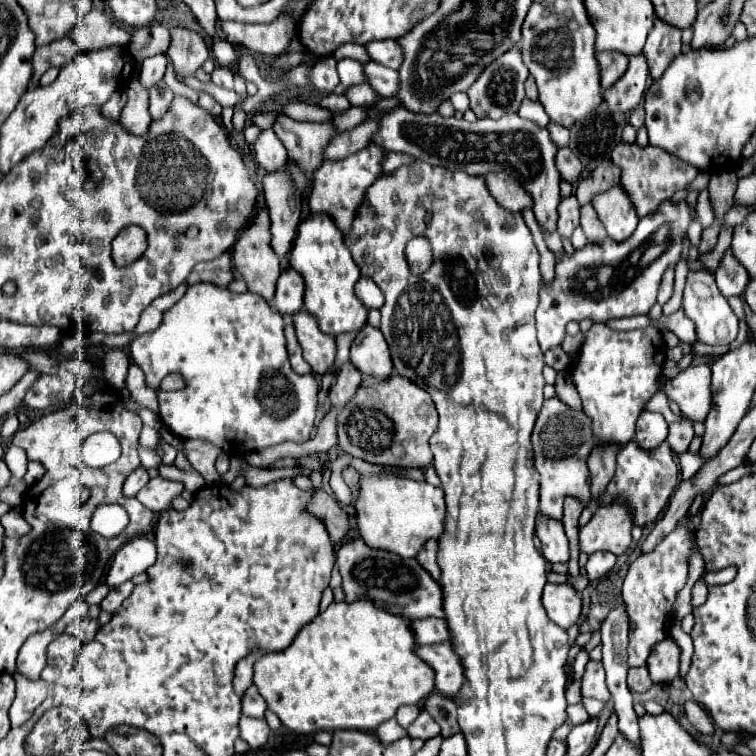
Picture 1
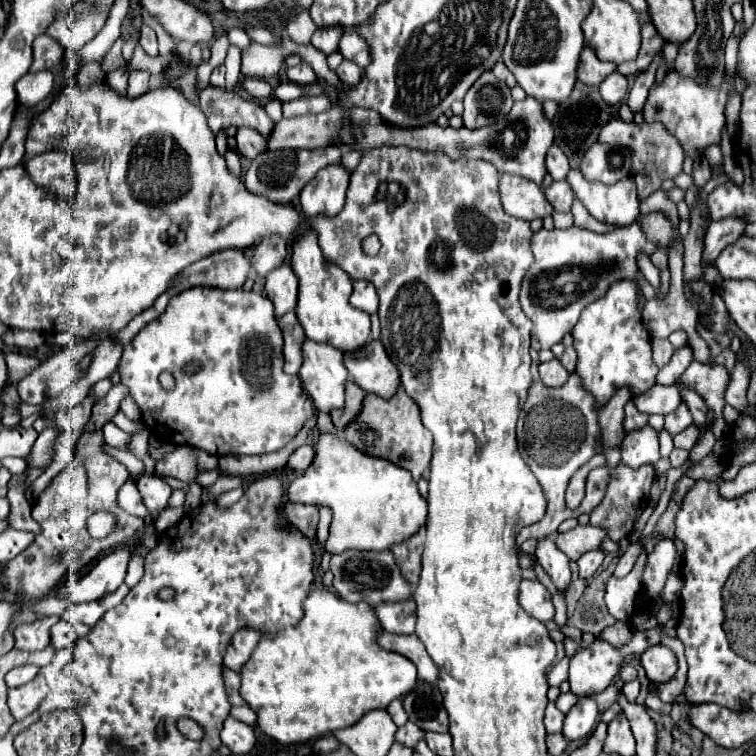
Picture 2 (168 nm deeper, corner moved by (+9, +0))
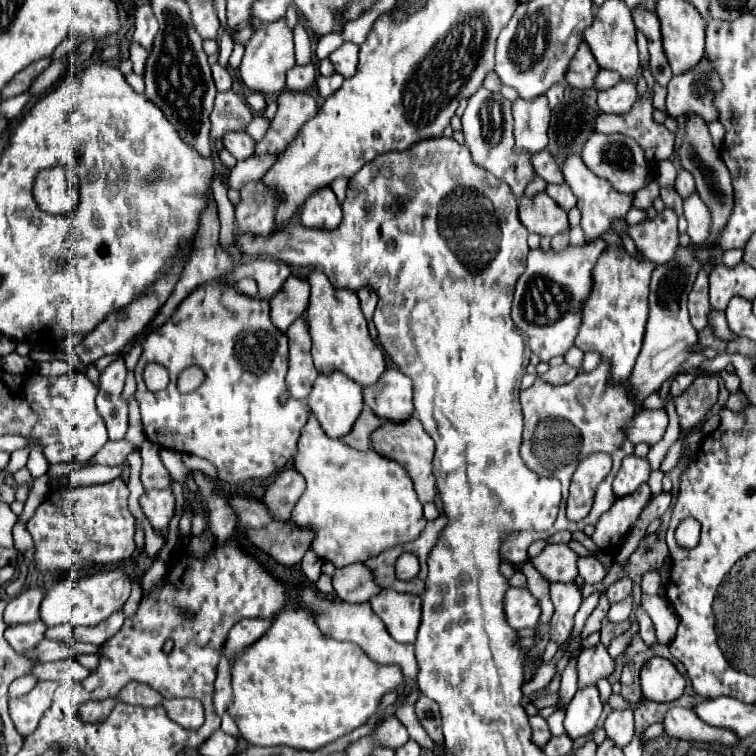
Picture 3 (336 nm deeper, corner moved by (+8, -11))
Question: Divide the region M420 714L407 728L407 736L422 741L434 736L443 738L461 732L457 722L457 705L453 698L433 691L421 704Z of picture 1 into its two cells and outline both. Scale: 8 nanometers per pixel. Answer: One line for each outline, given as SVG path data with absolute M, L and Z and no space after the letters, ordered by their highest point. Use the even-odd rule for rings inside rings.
M435 690L421 702L420 707L421 711L426 712L438 724L443 738L461 732L457 722L457 705L453 698Z
M420 711L416 720L407 728L407 736L422 741L430 740L434 736L440 735L440 727L435 724L434 719L427 715L426 712Z

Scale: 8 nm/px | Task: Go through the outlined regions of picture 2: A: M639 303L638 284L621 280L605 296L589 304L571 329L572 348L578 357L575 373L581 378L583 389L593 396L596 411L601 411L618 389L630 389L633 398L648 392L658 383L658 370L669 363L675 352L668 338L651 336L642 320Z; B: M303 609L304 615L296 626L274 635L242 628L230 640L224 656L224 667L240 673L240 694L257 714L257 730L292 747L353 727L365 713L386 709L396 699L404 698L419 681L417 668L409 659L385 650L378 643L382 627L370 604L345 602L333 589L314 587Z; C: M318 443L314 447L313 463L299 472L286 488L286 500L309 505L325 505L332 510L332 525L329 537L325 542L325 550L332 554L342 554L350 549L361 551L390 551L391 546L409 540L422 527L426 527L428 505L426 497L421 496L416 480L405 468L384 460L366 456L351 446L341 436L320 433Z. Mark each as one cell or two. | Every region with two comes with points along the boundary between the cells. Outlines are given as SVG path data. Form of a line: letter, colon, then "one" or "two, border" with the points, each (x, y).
A: two, border (652, 337), (650, 341), (650, 356), (659, 368)
B: two, border (261, 634), (250, 656), (240, 668), (240, 672)
C: one

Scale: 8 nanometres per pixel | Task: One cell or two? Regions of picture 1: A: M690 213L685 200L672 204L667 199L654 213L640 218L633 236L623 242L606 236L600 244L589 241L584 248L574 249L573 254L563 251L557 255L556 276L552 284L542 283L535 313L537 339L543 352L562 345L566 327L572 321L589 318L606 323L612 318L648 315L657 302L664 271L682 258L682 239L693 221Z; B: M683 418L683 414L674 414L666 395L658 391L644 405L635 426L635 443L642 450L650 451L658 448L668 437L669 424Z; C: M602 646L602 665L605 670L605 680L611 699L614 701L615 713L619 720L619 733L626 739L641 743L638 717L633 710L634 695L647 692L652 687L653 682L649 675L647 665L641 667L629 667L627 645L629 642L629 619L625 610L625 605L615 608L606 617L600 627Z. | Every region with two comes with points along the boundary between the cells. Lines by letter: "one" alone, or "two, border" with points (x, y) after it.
A: one
B: two, border (643, 411), (658, 412), (669, 423)
C: two, border (629, 667), (626, 672), (626, 683), (634, 694)

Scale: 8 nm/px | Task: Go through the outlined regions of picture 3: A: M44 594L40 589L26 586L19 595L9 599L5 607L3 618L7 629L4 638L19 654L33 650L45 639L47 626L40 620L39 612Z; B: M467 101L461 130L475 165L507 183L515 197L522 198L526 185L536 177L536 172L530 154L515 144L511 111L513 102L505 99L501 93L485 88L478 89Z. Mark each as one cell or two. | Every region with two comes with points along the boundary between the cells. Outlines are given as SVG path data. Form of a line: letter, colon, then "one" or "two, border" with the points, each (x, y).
A: two, border (39, 620), (19, 622), (7, 626)
B: one

